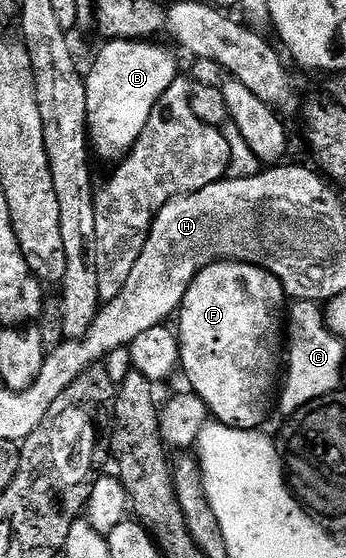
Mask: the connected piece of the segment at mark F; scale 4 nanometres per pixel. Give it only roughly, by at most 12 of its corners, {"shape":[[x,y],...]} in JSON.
{"shape":[[221,260],[177,313],[179,364],[218,423],[262,429],[282,282]]}

